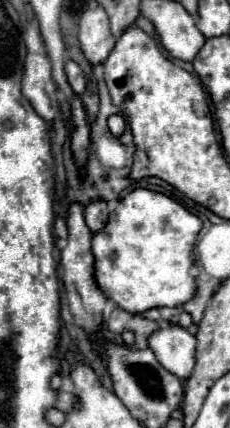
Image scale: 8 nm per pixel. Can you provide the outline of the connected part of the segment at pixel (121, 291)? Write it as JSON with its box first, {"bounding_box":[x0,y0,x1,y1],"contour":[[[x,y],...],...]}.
{"bounding_box":[93,188,203,314],"contour":[[[135,188],[131,194],[117,202],[115,210],[111,210],[105,228],[93,234],[93,272],[99,290],[119,308],[131,314],[143,314],[149,308],[173,308],[185,304],[195,294],[195,280],[189,276],[189,268],[193,266],[193,246],[201,226],[203,224],[197,216],[189,214],[181,204],[177,204],[169,196],[145,188]]]}

